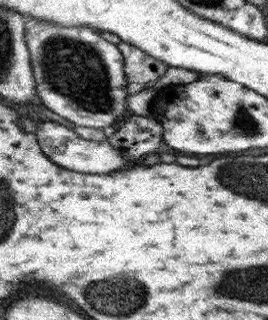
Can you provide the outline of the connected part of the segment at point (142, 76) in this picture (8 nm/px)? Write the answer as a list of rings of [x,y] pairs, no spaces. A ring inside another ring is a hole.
[[[121,40],[118,43],[120,51],[125,51],[124,69],[129,71],[129,84],[147,84],[157,81],[168,71],[168,65],[133,44]]]

